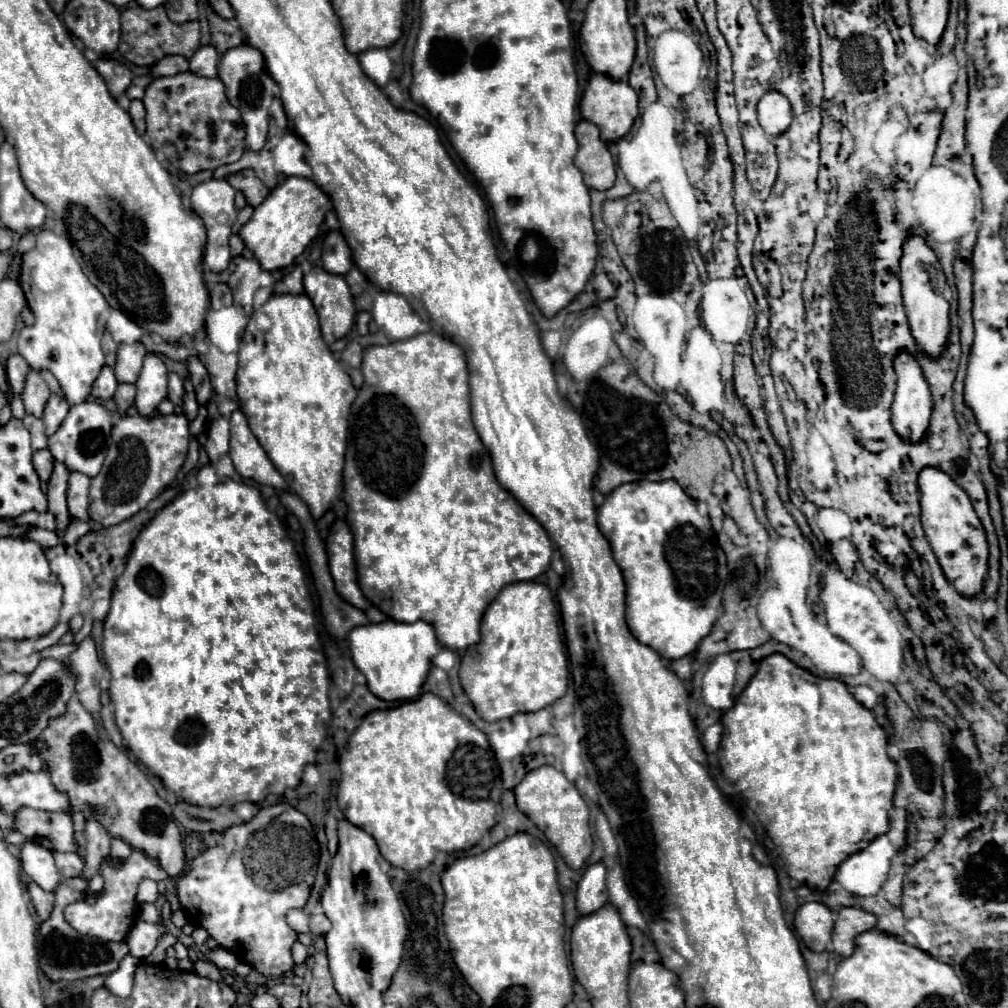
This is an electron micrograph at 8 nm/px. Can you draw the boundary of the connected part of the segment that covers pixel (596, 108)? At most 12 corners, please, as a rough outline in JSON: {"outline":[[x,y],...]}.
{"outline":[[594,74],[580,112],[604,142],[620,140],[640,114],[628,82]]}

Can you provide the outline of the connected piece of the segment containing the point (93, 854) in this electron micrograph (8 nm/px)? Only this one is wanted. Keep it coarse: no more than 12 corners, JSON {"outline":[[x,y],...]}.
{"outline":[[96,820],[86,824],[84,872],[96,874],[110,852],[110,834]]}

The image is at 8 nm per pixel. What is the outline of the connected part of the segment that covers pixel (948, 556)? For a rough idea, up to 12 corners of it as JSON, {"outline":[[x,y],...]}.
{"outline":[[922,468],[920,520],[962,596],[982,592],[988,542],[968,494]]}

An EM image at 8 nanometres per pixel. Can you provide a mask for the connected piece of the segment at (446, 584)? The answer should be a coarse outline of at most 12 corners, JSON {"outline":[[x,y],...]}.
{"outline":[[458,344],[370,346],[342,500],[362,594],[444,648],[552,542]]}

